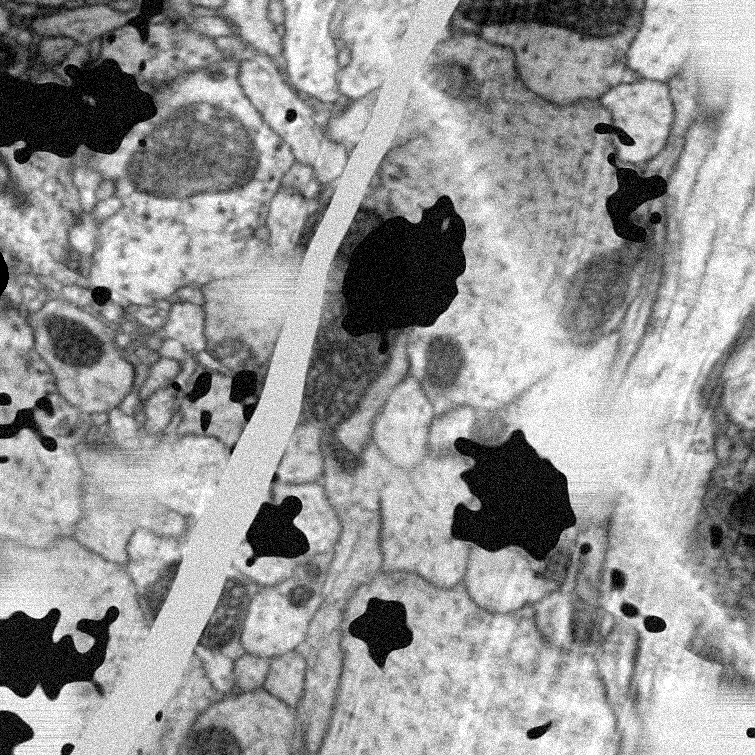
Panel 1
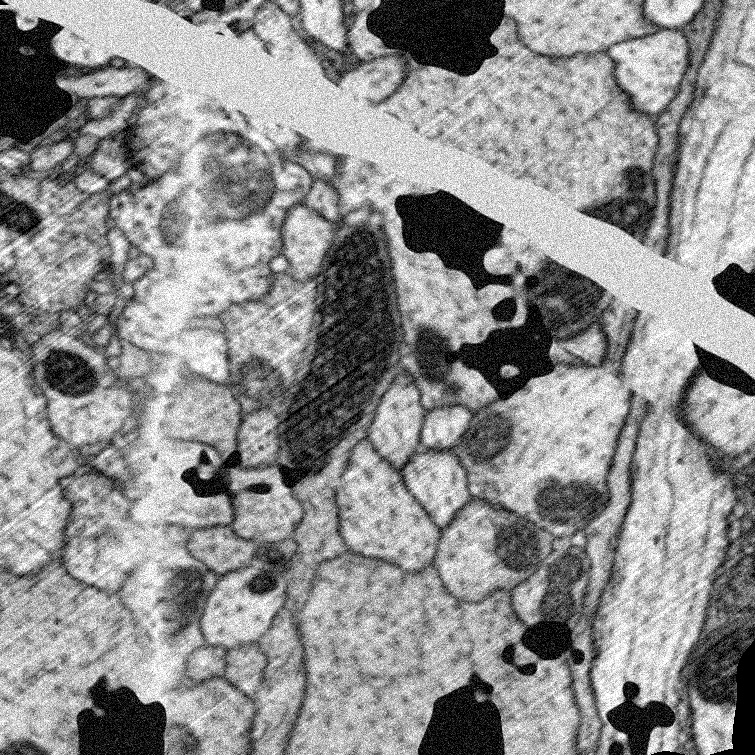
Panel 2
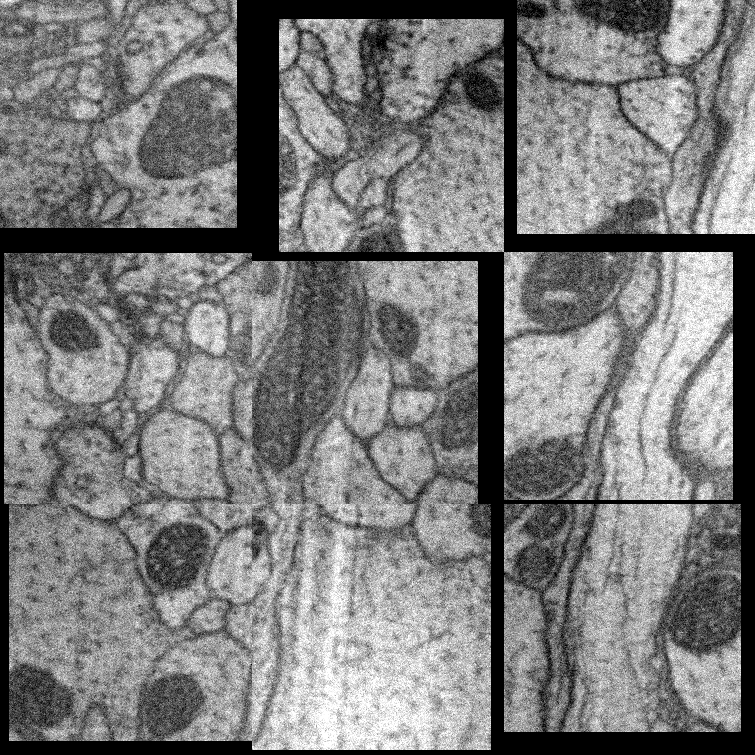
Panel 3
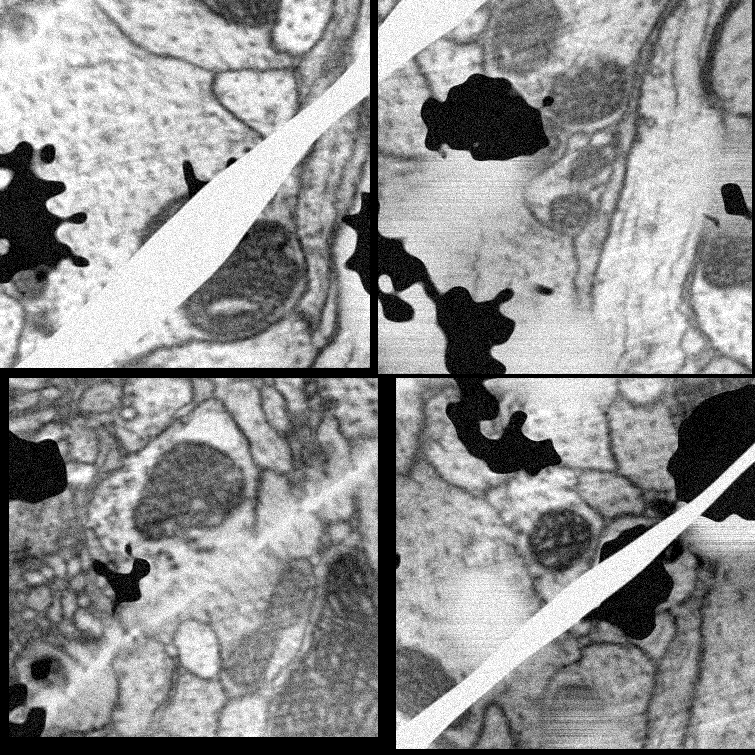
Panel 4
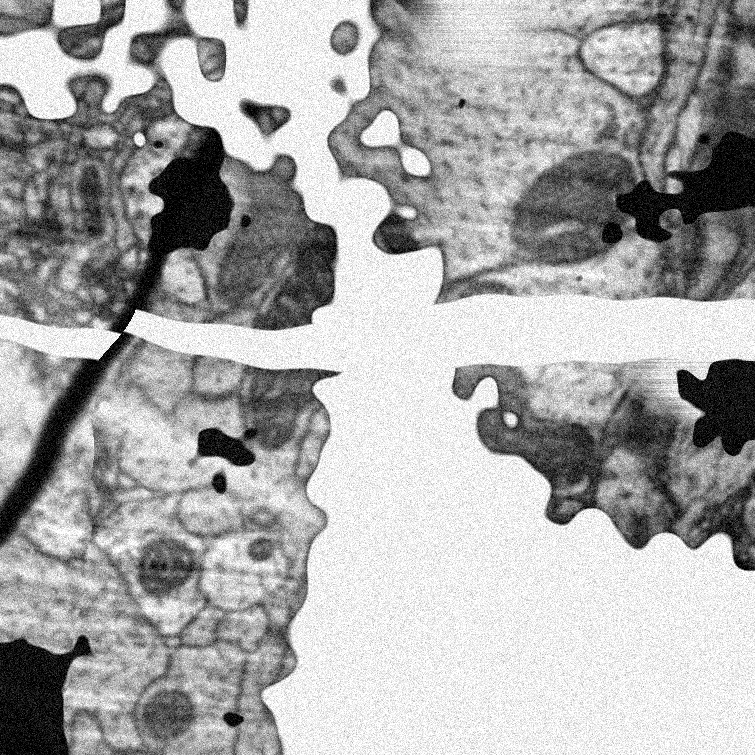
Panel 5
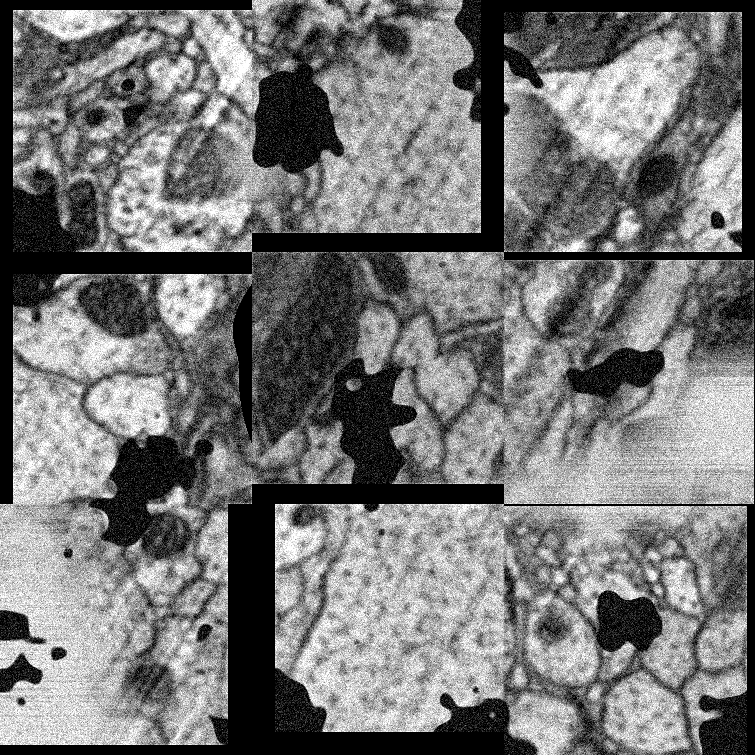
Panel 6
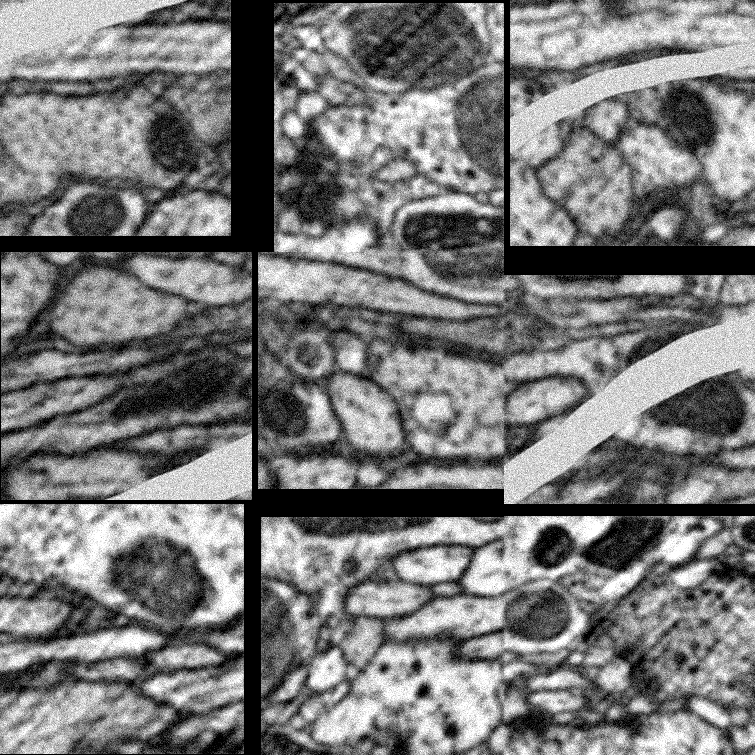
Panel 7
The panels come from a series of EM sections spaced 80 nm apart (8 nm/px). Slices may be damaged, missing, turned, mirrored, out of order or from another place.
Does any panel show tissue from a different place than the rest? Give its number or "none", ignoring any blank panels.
7

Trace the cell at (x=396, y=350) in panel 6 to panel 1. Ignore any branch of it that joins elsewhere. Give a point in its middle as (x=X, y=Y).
(x=448, y=431)

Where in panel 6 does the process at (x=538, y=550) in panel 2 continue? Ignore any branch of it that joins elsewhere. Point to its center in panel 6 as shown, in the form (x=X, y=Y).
(x=489, y=454)

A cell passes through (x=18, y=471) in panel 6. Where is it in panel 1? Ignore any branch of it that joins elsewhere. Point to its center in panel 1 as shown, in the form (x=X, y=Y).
(x=513, y=228)

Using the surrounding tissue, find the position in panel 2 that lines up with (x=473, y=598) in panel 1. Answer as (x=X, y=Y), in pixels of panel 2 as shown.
(x=448, y=592)

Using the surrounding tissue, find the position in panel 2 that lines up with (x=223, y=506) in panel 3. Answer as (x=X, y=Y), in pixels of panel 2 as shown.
(x=220, y=544)

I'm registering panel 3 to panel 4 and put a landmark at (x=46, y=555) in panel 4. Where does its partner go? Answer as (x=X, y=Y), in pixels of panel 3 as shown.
(x=55, y=191)

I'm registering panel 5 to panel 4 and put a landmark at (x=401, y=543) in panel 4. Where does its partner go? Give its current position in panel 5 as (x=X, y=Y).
(x=4, y=619)

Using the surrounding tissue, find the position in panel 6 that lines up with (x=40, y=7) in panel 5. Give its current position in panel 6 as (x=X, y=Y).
(x=40, y=34)

